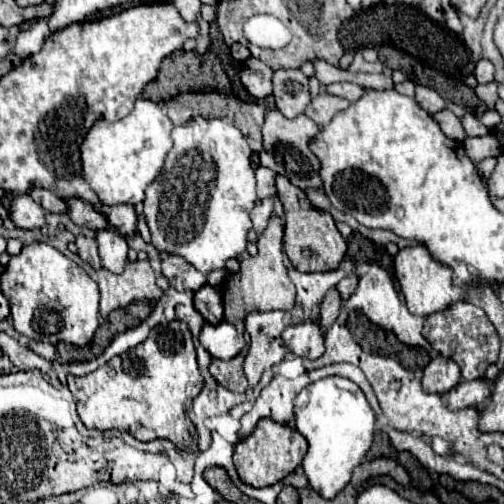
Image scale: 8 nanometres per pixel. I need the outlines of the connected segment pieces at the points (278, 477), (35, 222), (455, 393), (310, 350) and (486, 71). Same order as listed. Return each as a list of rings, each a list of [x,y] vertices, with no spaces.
[[[265,418],[257,424],[251,436],[235,444],[233,464],[243,484],[249,484],[253,488],[267,488],[289,476],[301,464],[305,452],[307,452],[307,440],[297,430]]]
[[[21,194],[11,200],[9,218],[21,230],[37,230],[45,224],[45,210],[35,204],[29,194]]]
[[[483,378],[477,380],[461,380],[451,392],[445,394],[445,402],[447,406],[451,406],[451,410],[463,410],[463,408],[477,408],[481,406],[491,394],[491,384],[485,382]]]
[[[303,322],[283,330],[281,340],[289,352],[299,358],[317,360],[323,356],[323,332],[317,322]]]
[[[479,60],[477,68],[475,68],[475,78],[479,84],[487,84],[493,82],[493,74],[495,74],[495,66],[489,60]]]

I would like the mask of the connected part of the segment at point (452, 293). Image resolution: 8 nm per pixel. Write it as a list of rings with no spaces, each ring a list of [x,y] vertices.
[[[411,246],[403,248],[395,256],[395,278],[401,286],[401,292],[405,296],[407,308],[411,314],[429,316],[433,312],[445,310],[451,302],[457,302],[465,296],[465,288],[451,284],[451,268],[443,266],[441,262],[435,262],[425,246]]]

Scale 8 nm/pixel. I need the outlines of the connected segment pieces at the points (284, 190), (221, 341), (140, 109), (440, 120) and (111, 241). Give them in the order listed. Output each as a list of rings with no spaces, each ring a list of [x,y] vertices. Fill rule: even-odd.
[[[277,176],[275,186],[277,186],[277,196],[281,198],[283,208],[285,208],[285,254],[287,254],[287,258],[293,262],[293,266],[299,272],[331,272],[331,270],[337,270],[345,252],[347,252],[347,242],[343,240],[341,232],[337,230],[331,214],[311,206],[305,192],[299,190],[297,186],[293,186],[287,178]],[[303,246],[309,246],[315,254],[311,258],[305,258],[301,254]]]
[[[225,320],[215,326],[205,324],[199,336],[199,342],[213,358],[219,358],[219,360],[231,360],[245,348],[243,334],[239,334],[235,326]]]
[[[139,98],[133,112],[117,122],[97,120],[79,146],[83,180],[95,190],[105,206],[135,206],[143,202],[145,188],[161,172],[171,150],[171,130],[173,122],[167,118],[167,112],[145,98]]]
[[[441,110],[441,112],[437,112],[433,118],[435,118],[435,122],[441,126],[441,130],[445,132],[447,138],[457,140],[457,142],[463,142],[463,140],[467,138],[467,136],[465,136],[465,130],[463,130],[463,126],[461,126],[461,120],[459,120],[453,112]]]
[[[103,230],[97,232],[97,244],[103,268],[113,274],[121,274],[127,264],[127,240],[117,230]]]

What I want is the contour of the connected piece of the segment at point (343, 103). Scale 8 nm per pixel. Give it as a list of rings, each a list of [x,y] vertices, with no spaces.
[[[319,94],[317,98],[311,100],[311,104],[307,106],[305,114],[317,122],[319,126],[327,126],[327,122],[331,122],[331,118],[345,110],[349,106],[349,102],[345,98],[339,98],[339,96],[331,96],[331,94]]]

